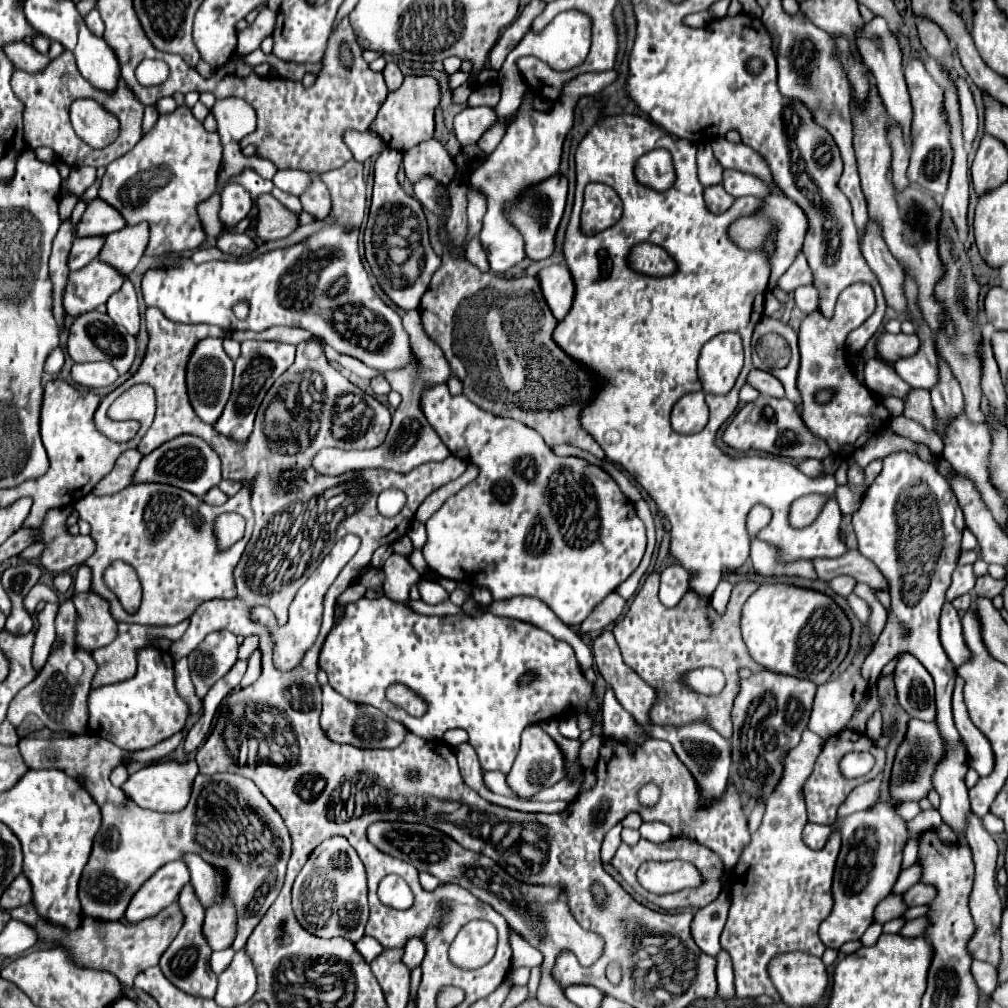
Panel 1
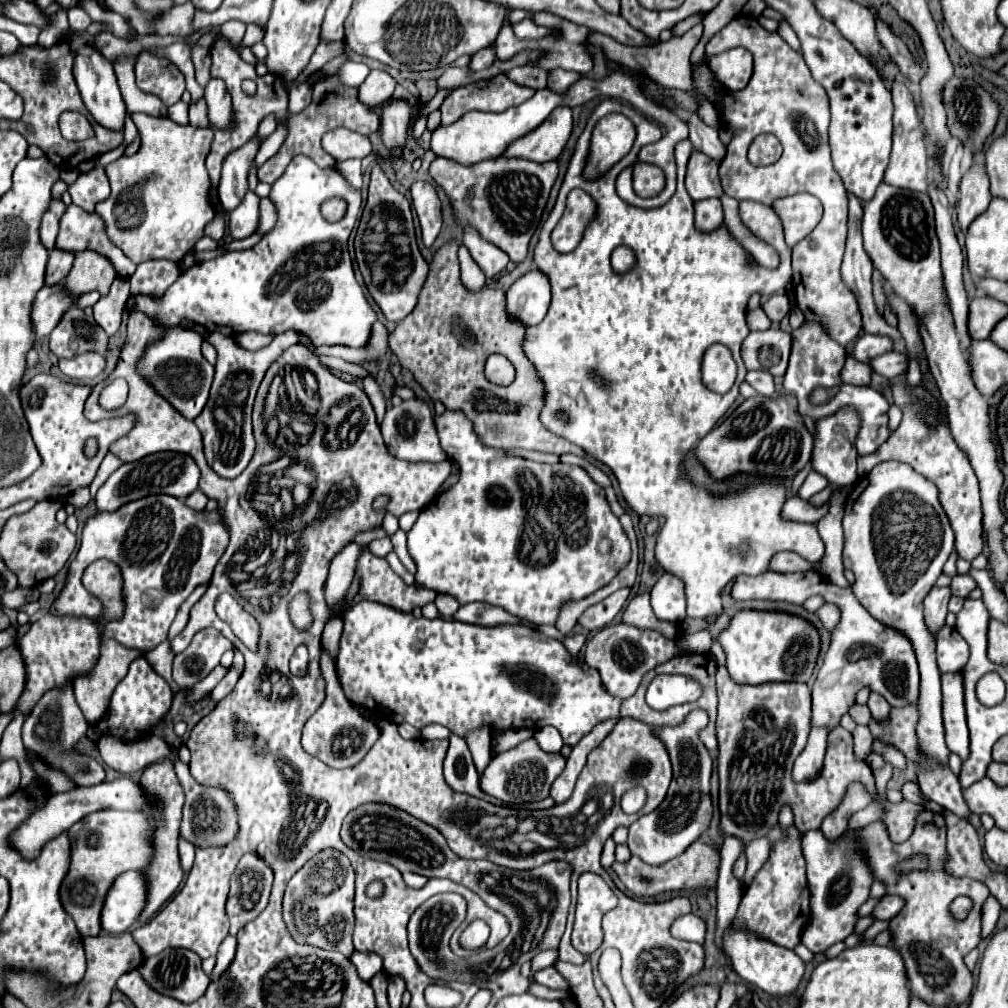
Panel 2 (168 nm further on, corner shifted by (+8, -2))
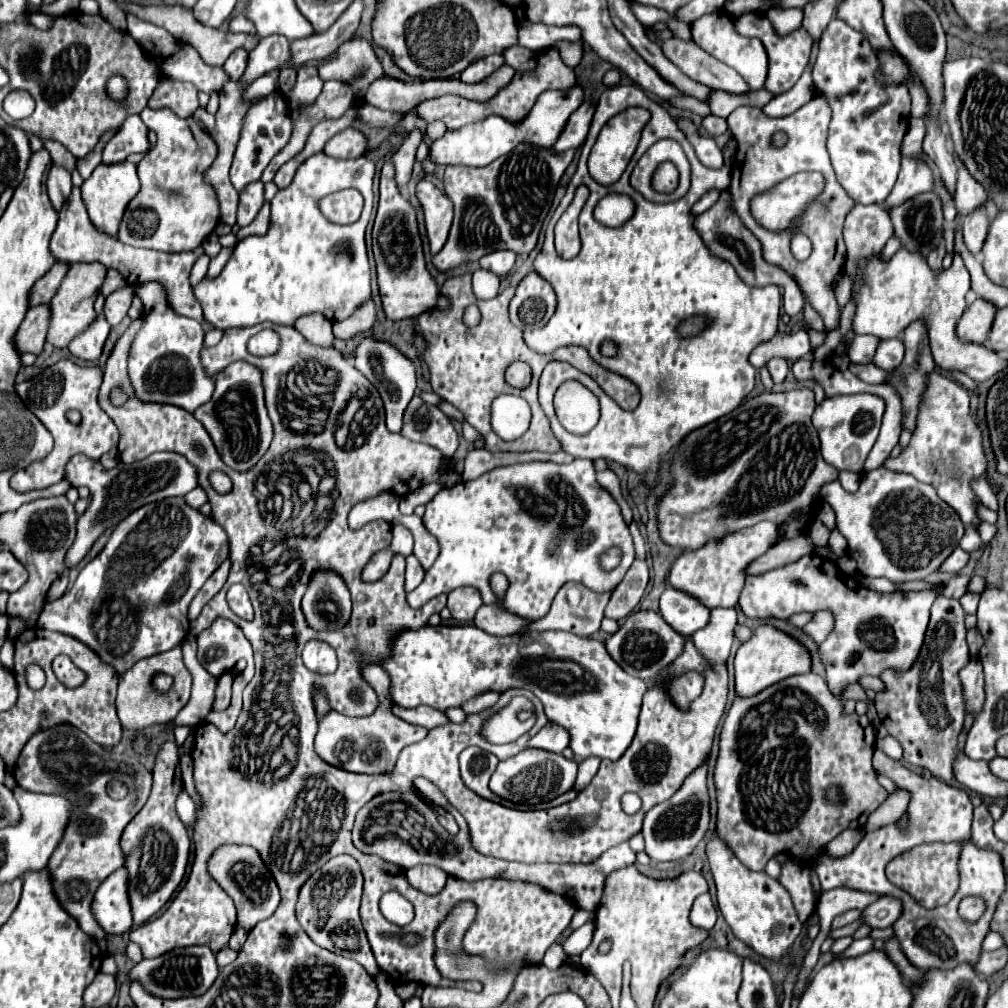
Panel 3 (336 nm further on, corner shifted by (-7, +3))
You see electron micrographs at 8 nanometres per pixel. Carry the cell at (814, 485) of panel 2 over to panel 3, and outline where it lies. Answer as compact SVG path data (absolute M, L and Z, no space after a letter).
M884 467L868 471L864 473L860 489L856 493L846 493L836 479L820 489L820 497L828 501L836 511L836 527L848 539L848 555L856 559L858 573L866 577L886 577L894 585L906 581L922 581L934 575L960 545L960 537L964 537L964 523L960 521L958 513L946 501L940 501L940 497L936 497L936 489L932 489L932 485L924 485L908 473L888 471Z

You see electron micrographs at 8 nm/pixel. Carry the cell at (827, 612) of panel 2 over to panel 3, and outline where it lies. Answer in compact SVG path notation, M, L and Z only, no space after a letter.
M820 611L820 613L816 613L816 615L812 617L812 621L804 627L804 631L810 633L816 643L822 643L822 641L828 637L828 633L832 633L832 625L834 625L832 613Z

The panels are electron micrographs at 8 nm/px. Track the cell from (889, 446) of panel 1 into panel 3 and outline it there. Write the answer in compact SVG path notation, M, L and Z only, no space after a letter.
M936 371L928 373L912 439L898 457L888 457L882 467L910 473L918 481L934 485L938 495L960 515L962 523L976 525L978 529L982 523L978 517L980 499L974 493L972 483L986 473L986 453L982 447L982 433L974 425L968 403L970 397L962 385Z

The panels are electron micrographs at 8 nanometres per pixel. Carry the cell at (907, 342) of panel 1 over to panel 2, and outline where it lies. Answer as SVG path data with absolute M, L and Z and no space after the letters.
M861 334L853 342L849 356L853 356L859 362L869 362L877 354L883 354L883 352L889 352L889 338L881 338L875 334Z

